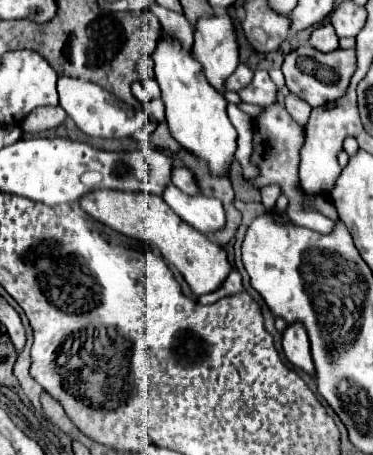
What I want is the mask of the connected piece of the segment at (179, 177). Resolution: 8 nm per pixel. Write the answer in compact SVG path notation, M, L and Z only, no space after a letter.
M175 166L175 168L171 170L171 182L173 182L181 192L185 192L185 194L191 194L191 196L199 194L199 188L197 188L197 184L195 184L195 180L193 180L193 174L191 174L187 168Z

